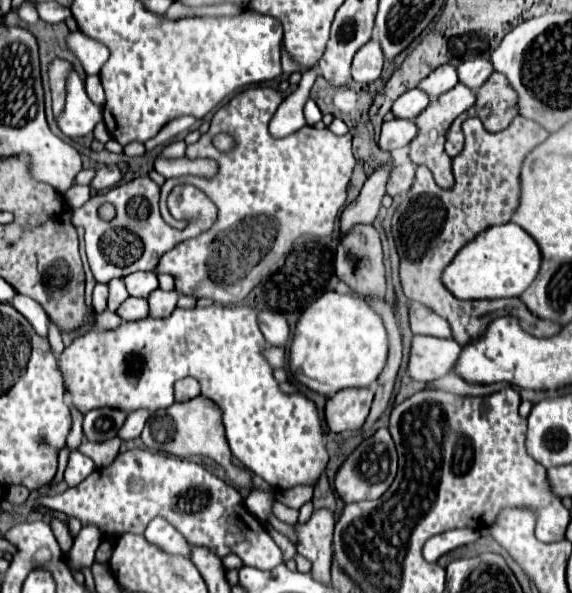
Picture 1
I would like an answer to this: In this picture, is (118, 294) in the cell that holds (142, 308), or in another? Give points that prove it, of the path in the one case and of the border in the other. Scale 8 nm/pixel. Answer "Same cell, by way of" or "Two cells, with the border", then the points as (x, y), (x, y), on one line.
Two cells, with the border (117, 313), (117, 310), (121, 307), (121, 304), (124, 304), (125, 300), (128, 300), (130, 297)

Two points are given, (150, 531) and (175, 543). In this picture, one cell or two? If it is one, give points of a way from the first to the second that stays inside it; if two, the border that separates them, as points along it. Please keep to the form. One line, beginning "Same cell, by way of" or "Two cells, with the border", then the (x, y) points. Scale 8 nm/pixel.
Same cell, by way of (171, 544)

